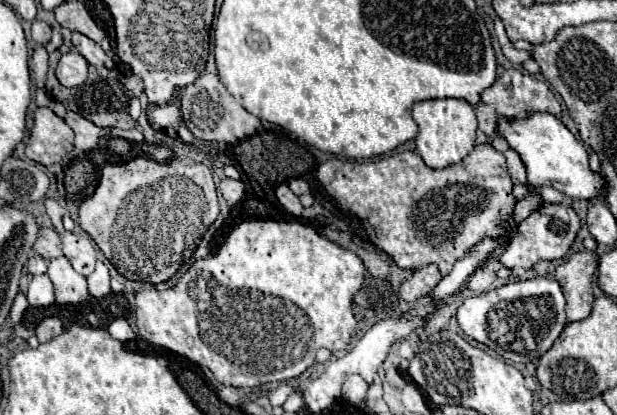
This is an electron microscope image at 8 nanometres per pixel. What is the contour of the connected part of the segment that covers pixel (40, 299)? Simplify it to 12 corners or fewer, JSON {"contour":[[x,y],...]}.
{"contour":[[34,275],[28,287],[32,307],[54,303],[48,275]]}

